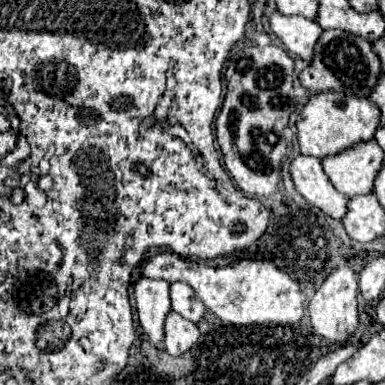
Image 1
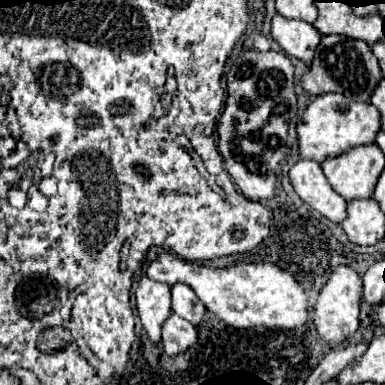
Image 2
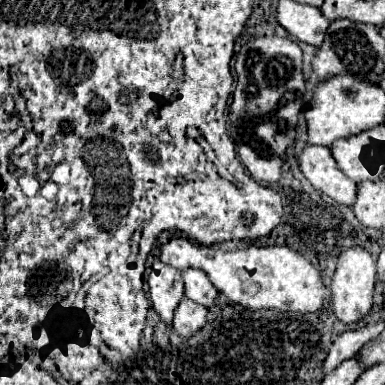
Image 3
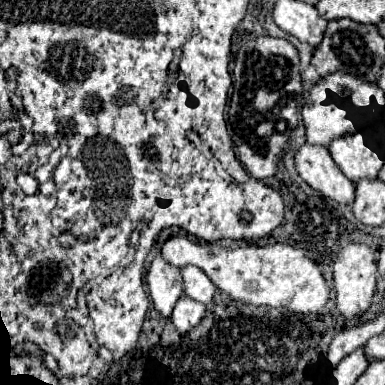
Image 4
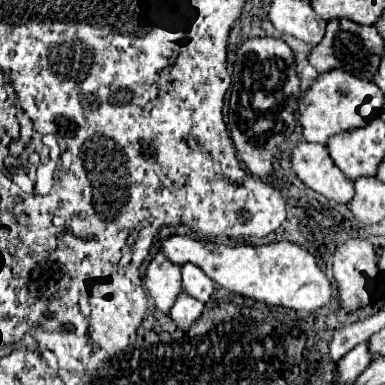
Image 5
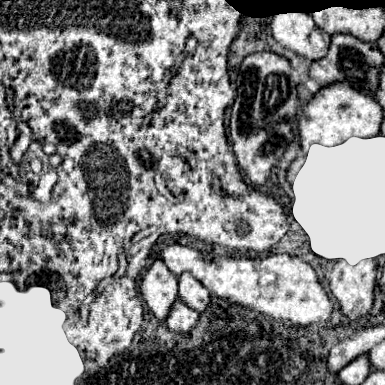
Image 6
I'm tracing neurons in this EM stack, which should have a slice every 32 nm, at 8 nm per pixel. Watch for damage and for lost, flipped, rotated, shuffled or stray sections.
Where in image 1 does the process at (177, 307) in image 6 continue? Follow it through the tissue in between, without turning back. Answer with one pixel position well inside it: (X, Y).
(182, 334)

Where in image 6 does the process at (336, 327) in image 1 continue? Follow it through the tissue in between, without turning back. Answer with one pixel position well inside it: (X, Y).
(354, 278)

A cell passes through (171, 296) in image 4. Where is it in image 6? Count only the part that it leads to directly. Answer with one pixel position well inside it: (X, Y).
(160, 289)

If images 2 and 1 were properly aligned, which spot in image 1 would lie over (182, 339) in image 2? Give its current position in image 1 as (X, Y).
(181, 335)

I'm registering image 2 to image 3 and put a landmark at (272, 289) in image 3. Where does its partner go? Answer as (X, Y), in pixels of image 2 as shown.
(259, 303)

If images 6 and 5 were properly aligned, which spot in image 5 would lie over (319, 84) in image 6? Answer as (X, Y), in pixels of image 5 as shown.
(315, 68)

